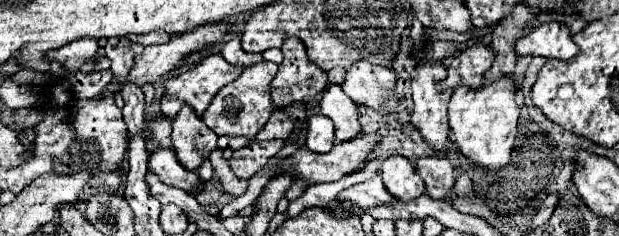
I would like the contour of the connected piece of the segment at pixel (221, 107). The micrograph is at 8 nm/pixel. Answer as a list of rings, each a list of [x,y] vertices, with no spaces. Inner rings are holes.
[[[261,61],[257,65],[245,67],[235,81],[221,87],[221,91],[213,97],[213,101],[209,103],[209,109],[201,115],[205,125],[211,127],[211,131],[215,131],[217,135],[229,135],[229,137],[243,135],[243,137],[255,139],[255,135],[265,127],[267,119],[273,113],[269,83],[275,73],[277,73],[277,65],[271,61]]]

